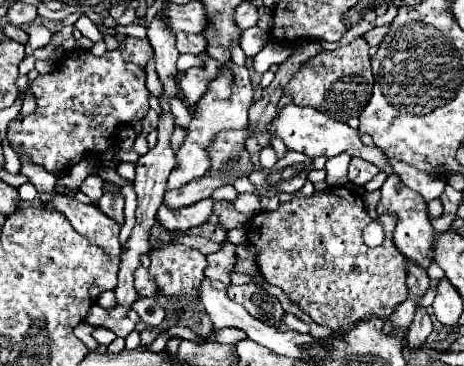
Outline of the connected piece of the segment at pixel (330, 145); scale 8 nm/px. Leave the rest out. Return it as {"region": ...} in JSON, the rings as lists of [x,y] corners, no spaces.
{"region":[[[288,104],[270,124],[270,134],[276,134],[284,140],[286,148],[288,150],[296,150],[296,152],[302,152],[310,158],[316,158],[316,156],[326,156],[326,158],[332,158],[332,156],[338,156],[342,152],[350,154],[350,156],[360,156],[368,162],[372,162],[374,166],[378,166],[382,172],[390,174],[392,172],[392,164],[388,164],[388,156],[384,152],[380,152],[380,148],[376,146],[366,146],[362,144],[360,136],[358,136],[358,130],[350,128],[346,122],[338,122],[338,120],[332,120],[328,118],[326,114],[314,110],[314,108],[302,108],[302,106],[296,106],[296,104]]]}

